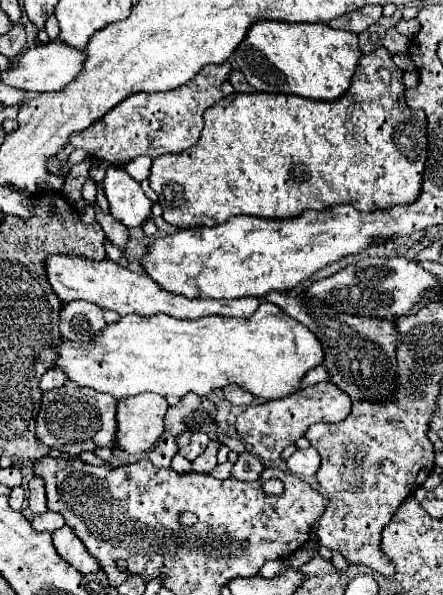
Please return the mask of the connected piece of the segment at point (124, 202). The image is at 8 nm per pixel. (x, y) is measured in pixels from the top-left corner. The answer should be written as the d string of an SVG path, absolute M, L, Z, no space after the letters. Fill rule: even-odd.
M109 166L103 184L111 214L117 222L131 230L141 228L149 220L153 202L143 194L139 182L135 182L123 166Z

